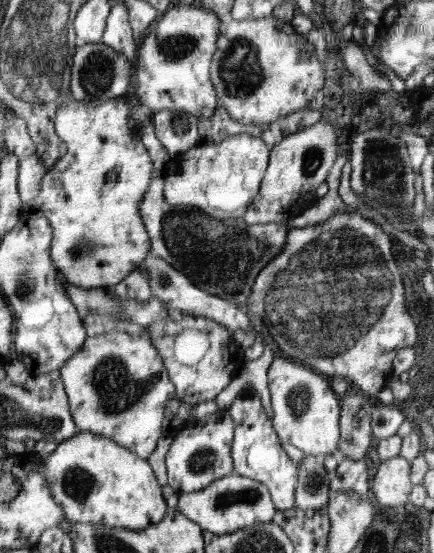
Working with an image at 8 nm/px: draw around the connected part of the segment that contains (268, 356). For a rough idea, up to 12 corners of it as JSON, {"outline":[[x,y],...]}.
{"outline":[[261,344],[258,359],[244,361],[214,400],[228,410],[251,383],[272,421],[268,369],[278,353]]}

